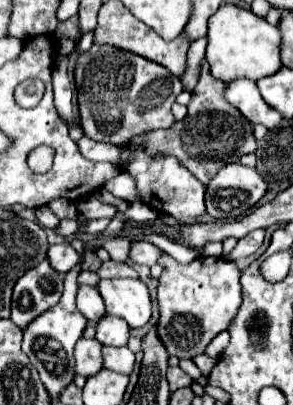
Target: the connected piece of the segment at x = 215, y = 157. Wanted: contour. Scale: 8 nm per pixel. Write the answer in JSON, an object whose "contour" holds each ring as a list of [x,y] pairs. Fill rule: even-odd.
{"contour":[[[202,64],[200,82],[192,92],[192,100],[188,104],[188,114],[182,122],[174,122],[170,128],[152,130],[142,136],[135,136],[130,142],[122,145],[124,154],[122,158],[130,158],[130,152],[134,152],[144,146],[150,154],[168,154],[176,156],[182,166],[186,166],[202,184],[208,184],[210,178],[226,164],[238,162],[240,156],[250,154],[256,150],[256,138],[252,132],[252,124],[248,118],[240,114],[238,108],[228,104],[222,96],[224,82],[212,78],[208,64]]]}

